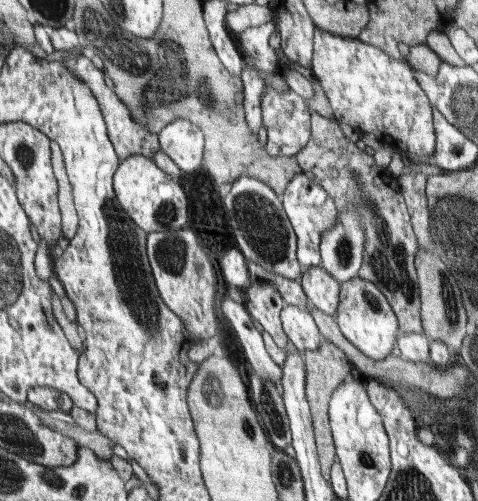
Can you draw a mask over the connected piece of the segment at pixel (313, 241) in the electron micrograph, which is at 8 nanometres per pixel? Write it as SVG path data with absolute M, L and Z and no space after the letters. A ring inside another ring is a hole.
M297 174L289 182L289 188L280 196L284 201L284 209L288 212L289 221L297 235L297 258L303 268L321 266L321 238L333 225L336 207L334 198L330 196L323 186L315 184L303 174Z

